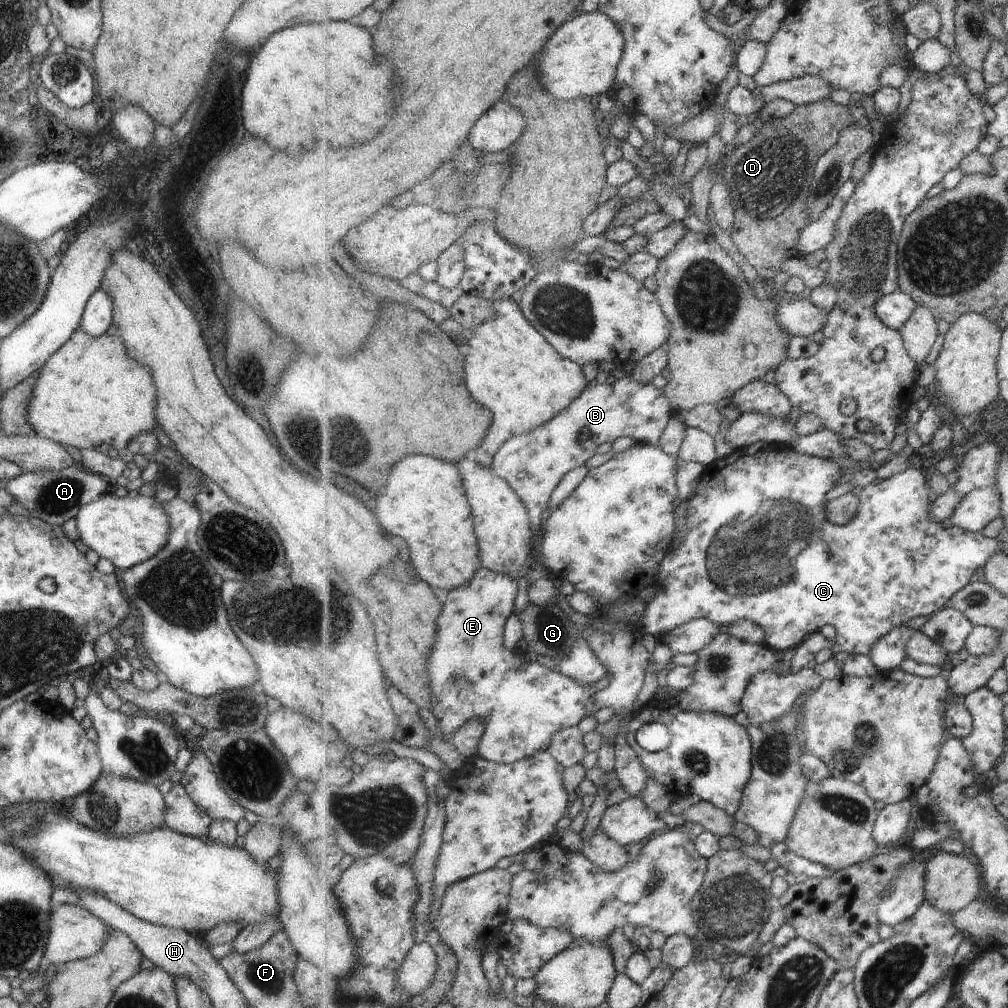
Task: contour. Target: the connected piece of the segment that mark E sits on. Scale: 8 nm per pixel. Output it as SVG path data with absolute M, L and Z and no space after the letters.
M482 567L477 570L477 574L475 574L475 577L469 584L442 594L443 613L439 616L439 621L437 622L439 632L437 632L437 640L435 640L435 646L433 646L433 652L431 652L431 656L429 656L429 664L427 664L429 682L431 682L431 686L427 686L427 688L431 688L431 694L433 694L433 700L431 700L431 702L433 702L433 708L431 708L431 712L435 720L437 720L439 735L445 738L451 737L451 732L456 733L466 725L467 722L471 722L471 720L483 720L481 756L487 758L487 760L495 760L497 763L515 763L523 758L530 758L543 750L547 750L551 747L555 734L559 734L559 732L565 730L565 728L578 727L587 716L593 716L593 714L598 711L592 696L587 696L584 686L575 682L573 678L569 678L557 670L550 670L539 664L539 662L529 662L528 659L525 660L525 658L521 658L519 654L515 654L515 650L507 649L503 646L505 624L507 624L507 618L513 614L515 609L515 598L517 598L517 590L519 590L519 588L517 588L517 586L519 586L517 581L515 578L510 578L507 574L498 574L497 572L492 572Z

